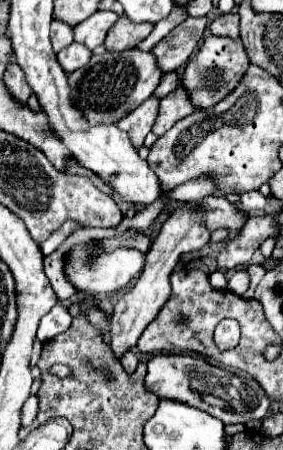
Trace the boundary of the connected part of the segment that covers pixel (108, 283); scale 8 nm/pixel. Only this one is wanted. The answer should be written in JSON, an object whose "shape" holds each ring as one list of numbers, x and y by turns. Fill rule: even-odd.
{"shape":[[89,240,89,244,73,246,65,258,63,258,63,272,65,278,73,284,77,292,89,292,89,294,107,294,125,288,133,278,137,278,145,270,145,252,133,250,133,248,115,248,111,252,103,250,99,240]]}

